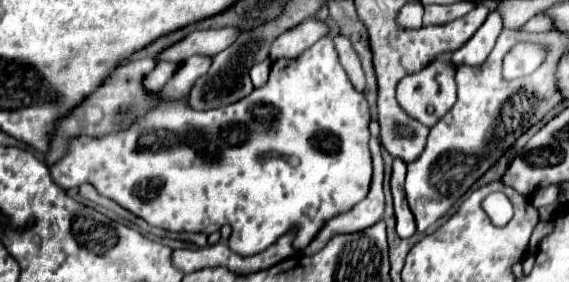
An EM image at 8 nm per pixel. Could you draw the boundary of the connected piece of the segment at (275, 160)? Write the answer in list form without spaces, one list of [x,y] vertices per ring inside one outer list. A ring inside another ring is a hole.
[[[328,37],[321,38],[309,50],[305,50],[301,56],[297,56],[293,60],[287,60],[287,58],[275,60],[273,66],[271,66],[269,82],[263,88],[253,90],[249,96],[235,104],[226,106],[225,114],[223,112],[197,112],[187,102],[187,96],[191,92],[191,86],[195,84],[195,80],[201,74],[207,74],[209,66],[211,66],[211,58],[205,58],[205,56],[191,56],[191,58],[187,58],[177,68],[177,72],[173,74],[173,78],[161,90],[161,92],[165,92],[167,100],[151,106],[145,114],[141,114],[139,118],[135,118],[135,122],[131,122],[129,128],[117,130],[117,132],[107,134],[103,138],[83,138],[83,136],[71,138],[71,142],[67,146],[67,154],[59,162],[55,162],[51,166],[53,180],[63,190],[71,190],[71,188],[77,188],[77,186],[89,182],[91,186],[95,186],[95,190],[101,196],[111,198],[113,202],[117,202],[119,206],[127,208],[135,216],[143,218],[147,224],[157,226],[157,228],[163,228],[163,230],[173,230],[173,232],[205,232],[205,234],[211,234],[211,232],[217,232],[223,224],[228,224],[233,228],[233,232],[231,232],[227,244],[239,256],[259,254],[263,248],[271,246],[279,236],[283,236],[293,226],[297,226],[297,238],[293,240],[293,248],[295,250],[303,250],[317,236],[317,232],[323,228],[323,224],[329,218],[351,210],[369,192],[371,172],[373,172],[371,170],[371,154],[369,154],[369,146],[367,146],[367,142],[369,142],[369,120],[371,120],[371,114],[369,114],[369,104],[367,104],[365,96],[351,86],[347,74],[340,65],[339,60],[337,60],[337,52],[335,52],[333,40]]]

